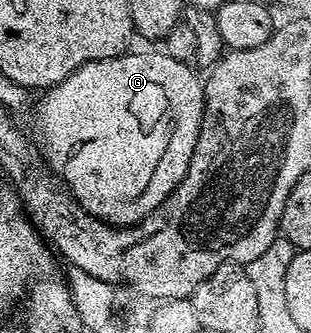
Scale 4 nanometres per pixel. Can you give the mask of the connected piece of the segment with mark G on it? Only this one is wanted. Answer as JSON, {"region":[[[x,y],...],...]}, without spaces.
{"region":[[[161,49],[141,51],[138,55],[133,54],[126,53],[117,59],[100,59],[75,69],[75,73],[71,73],[71,77],[48,88],[42,94],[45,96],[37,103],[37,135],[41,138],[39,150],[44,155],[45,162],[49,164],[50,171],[61,177],[69,192],[77,198],[79,205],[83,205],[83,209],[87,213],[91,213],[96,219],[114,225],[142,223],[177,188],[179,181],[183,181],[189,168],[191,153],[195,153],[195,141],[199,141],[199,129],[205,112],[203,79],[202,76],[199,77],[192,71],[192,66],[189,63],[175,61],[175,57],[166,55]]]}

